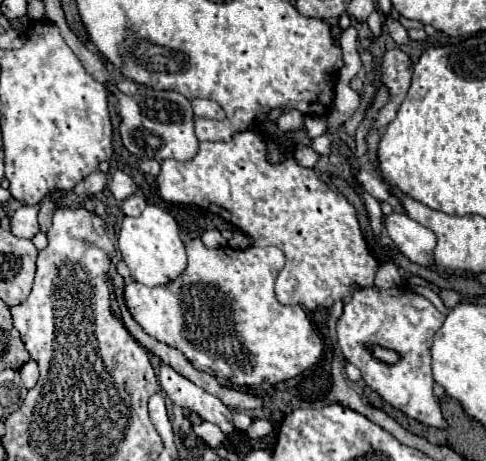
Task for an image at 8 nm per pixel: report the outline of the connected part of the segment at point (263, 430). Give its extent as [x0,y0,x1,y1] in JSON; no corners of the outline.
[248,419,272,437]

